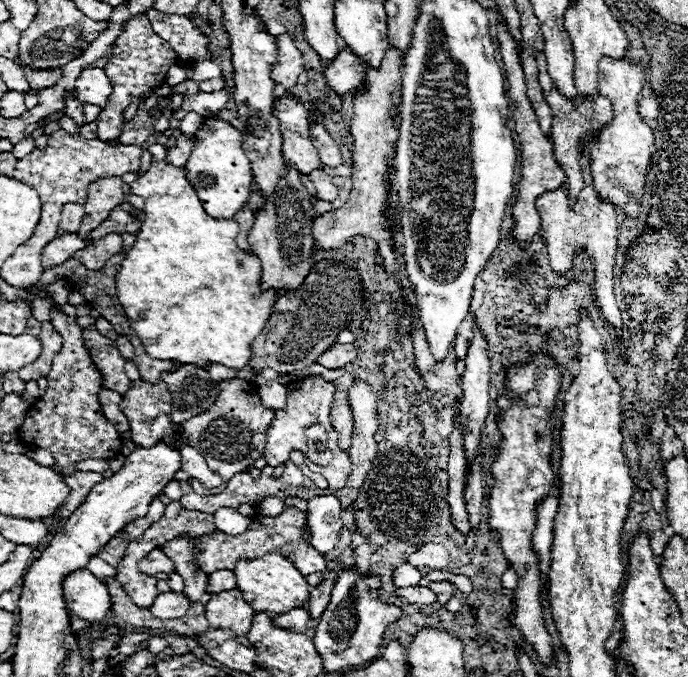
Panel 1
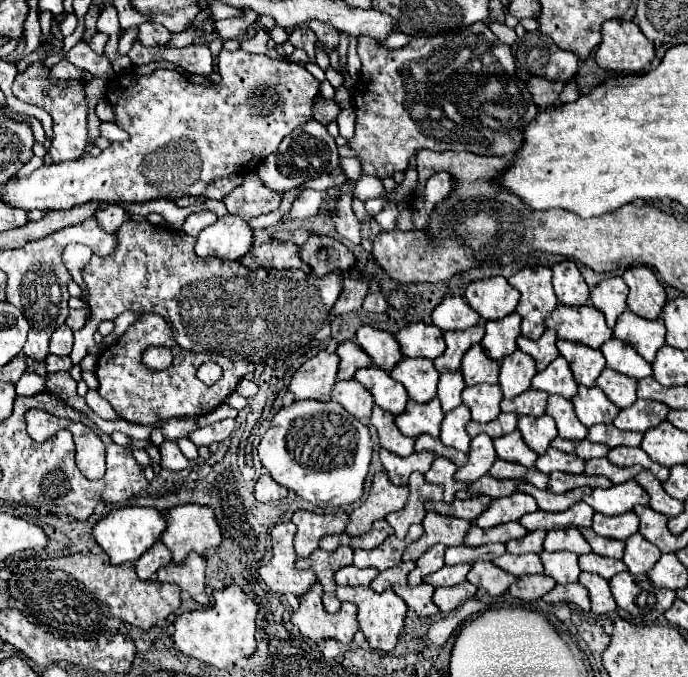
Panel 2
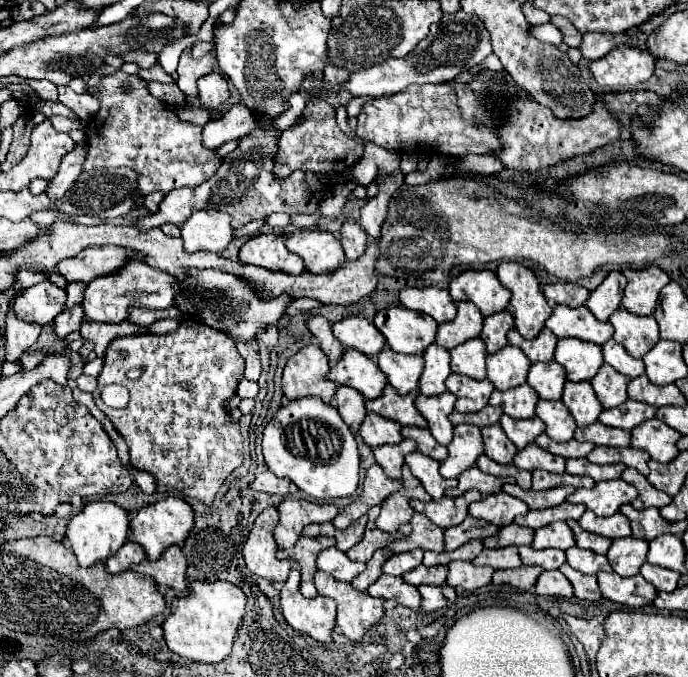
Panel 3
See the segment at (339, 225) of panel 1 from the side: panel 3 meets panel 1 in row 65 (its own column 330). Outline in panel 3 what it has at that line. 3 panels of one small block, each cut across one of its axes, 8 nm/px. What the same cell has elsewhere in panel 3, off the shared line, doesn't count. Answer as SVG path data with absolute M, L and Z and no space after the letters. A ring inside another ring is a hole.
M308 344L304 348L300 348L288 362L286 362L286 368L284 368L284 374L282 374L282 392L288 400L298 400L298 398L304 398L304 396L318 396L322 398L322 402L330 402L336 394L336 384L326 380L326 372L330 370L330 364L328 364L328 358L326 354L322 354L322 350L314 344Z

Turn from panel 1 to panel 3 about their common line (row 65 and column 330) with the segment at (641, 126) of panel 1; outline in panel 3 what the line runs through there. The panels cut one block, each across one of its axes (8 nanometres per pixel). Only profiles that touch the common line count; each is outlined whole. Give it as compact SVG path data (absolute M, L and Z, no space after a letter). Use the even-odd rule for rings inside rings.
M294 566L280 590L282 616L294 630L308 634L322 644L330 642L332 640L330 632L334 628L336 618L336 602L326 596L316 596L308 600L300 594L298 584L300 584L300 570L298 566Z

